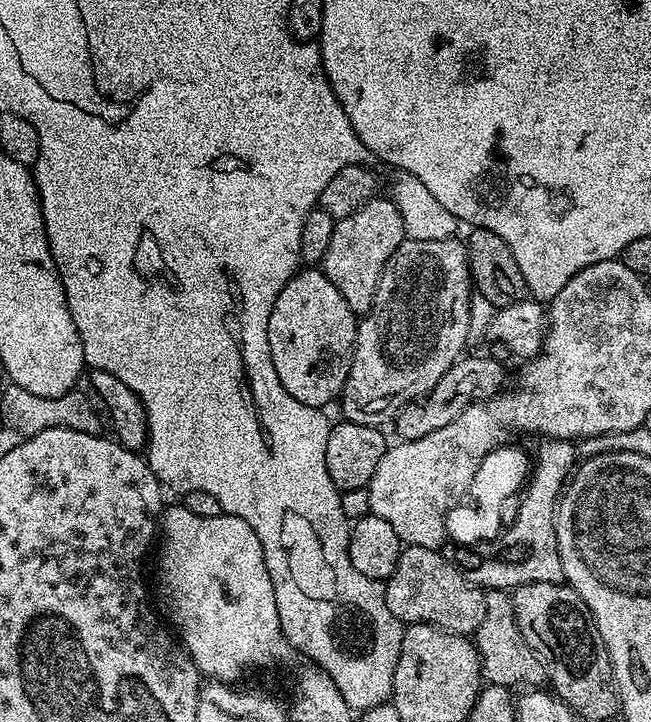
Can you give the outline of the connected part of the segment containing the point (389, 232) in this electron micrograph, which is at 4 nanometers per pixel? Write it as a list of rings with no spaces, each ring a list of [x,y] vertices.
[[[387,198],[367,200],[361,208],[354,210],[354,214],[336,221],[330,246],[322,261],[322,270],[326,278],[334,282],[338,294],[346,298],[346,306],[350,306],[352,312],[363,314],[371,310],[382,270],[390,254],[398,250],[405,238],[402,214],[398,214],[398,210]]]

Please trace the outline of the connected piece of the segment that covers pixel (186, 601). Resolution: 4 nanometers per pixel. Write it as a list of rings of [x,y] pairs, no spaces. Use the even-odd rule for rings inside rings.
[[[169,503],[158,525],[158,548],[159,544],[160,592],[164,595],[164,604],[172,619],[171,627],[180,628],[178,639],[201,677],[212,682],[232,684],[243,681],[240,679],[255,668],[276,668],[294,655],[278,618],[274,582],[270,582],[270,570],[266,570],[262,542],[258,542],[258,534],[254,534],[245,520],[227,514],[198,518],[198,514],[190,514],[183,503]]]

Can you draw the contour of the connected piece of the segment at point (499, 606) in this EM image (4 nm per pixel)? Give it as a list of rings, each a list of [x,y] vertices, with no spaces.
[[[489,588],[485,591],[484,597],[486,614],[482,618],[482,626],[478,626],[474,633],[476,653],[480,656],[481,677],[487,683],[497,684],[509,690],[543,685],[546,680],[544,664],[534,654],[534,650],[530,650],[526,638],[522,638],[522,630],[518,630],[511,595],[502,588]]]

